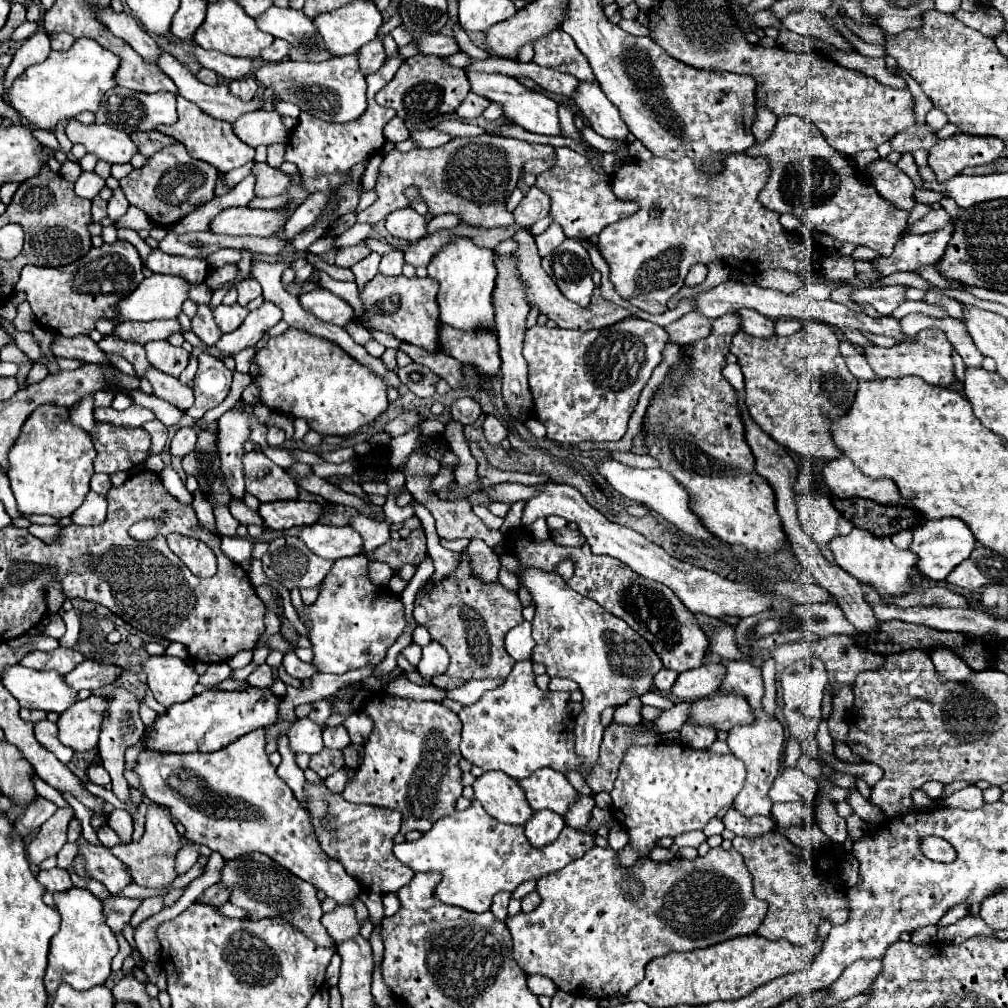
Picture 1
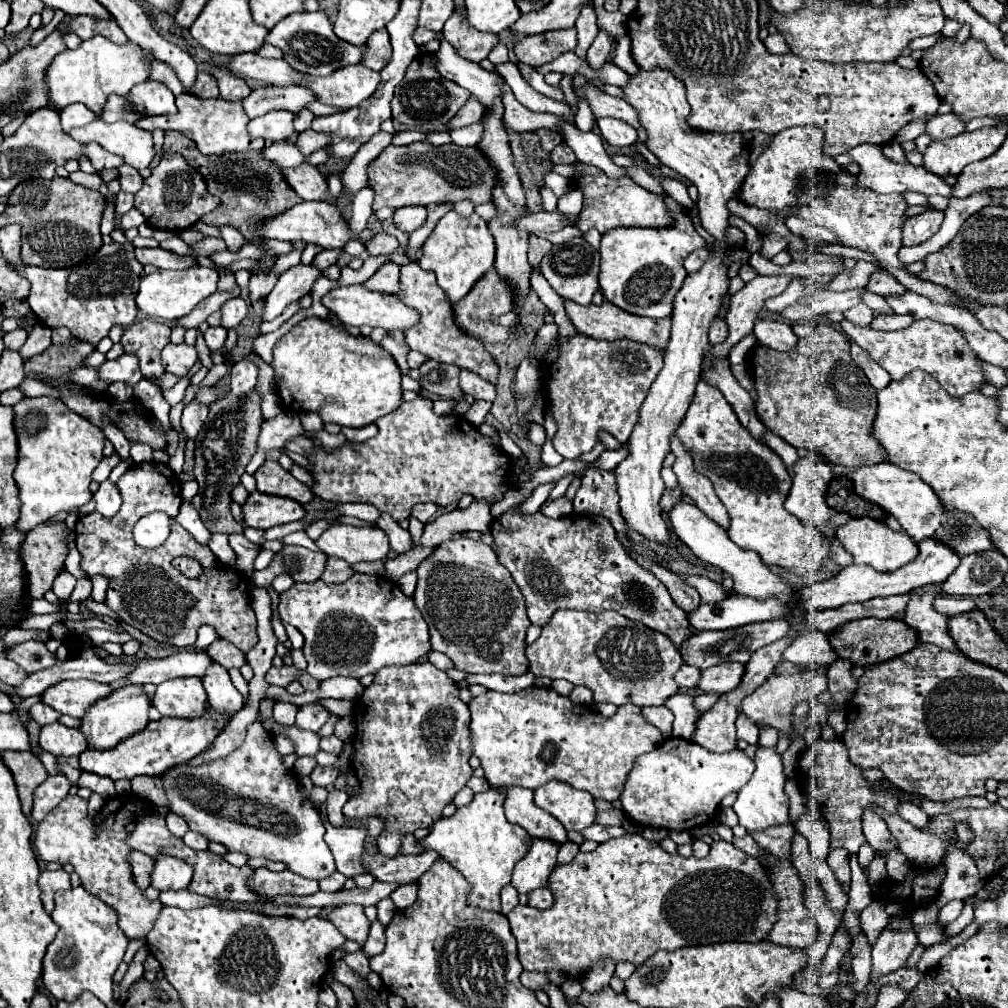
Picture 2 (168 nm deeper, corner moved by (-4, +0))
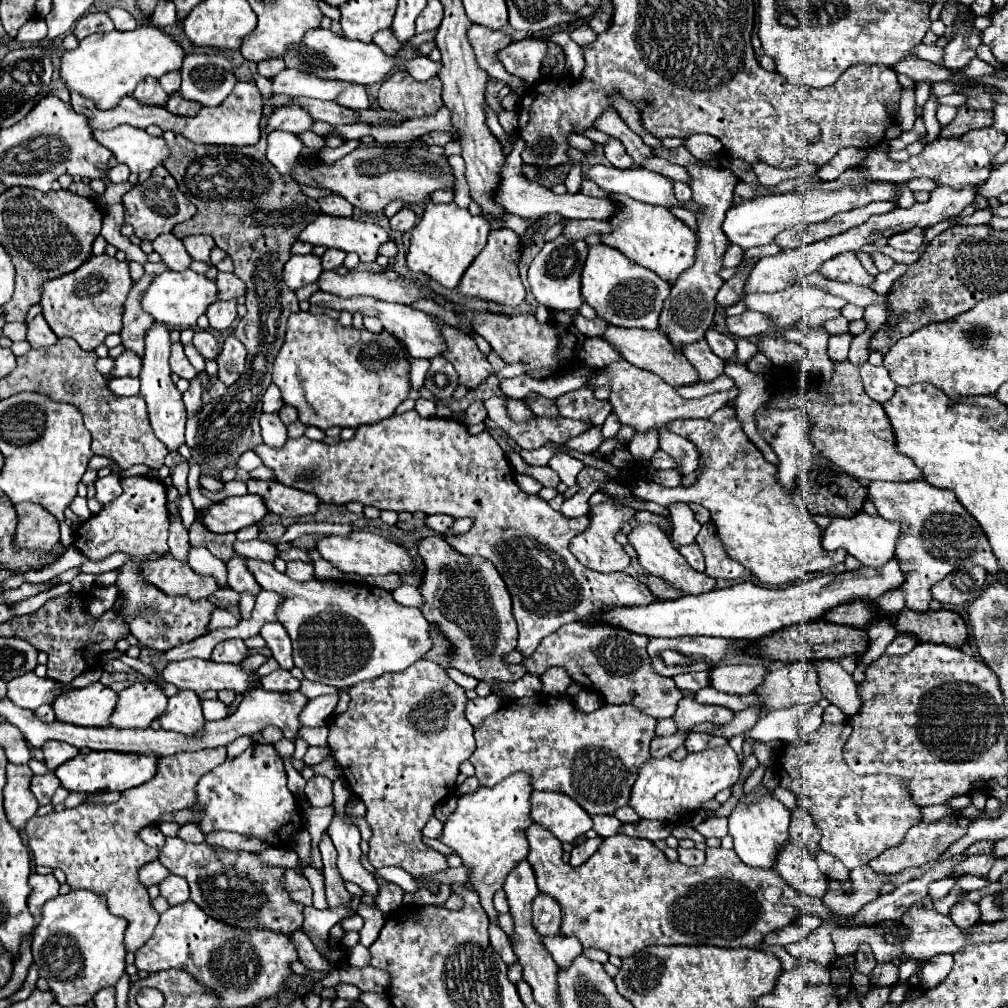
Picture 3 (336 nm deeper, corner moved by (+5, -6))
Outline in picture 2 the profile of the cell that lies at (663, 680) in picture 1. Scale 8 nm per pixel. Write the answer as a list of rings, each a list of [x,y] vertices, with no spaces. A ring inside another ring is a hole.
[[[682,664],[680,670],[674,674],[674,682],[678,684],[680,690],[688,690],[688,688],[694,688],[696,682],[698,682],[700,674],[698,674],[698,668],[694,666],[688,666],[688,664]]]

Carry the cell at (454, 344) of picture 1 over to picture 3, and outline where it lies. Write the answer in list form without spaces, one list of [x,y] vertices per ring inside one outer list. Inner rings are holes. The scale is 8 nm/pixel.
[[[501,228],[497,232],[491,230],[487,246],[481,250],[481,256],[473,260],[473,264],[467,268],[465,276],[461,278],[459,292],[499,304],[521,304],[525,300],[525,288],[519,280],[519,268],[517,268],[519,260],[521,260],[519,236],[509,228]]]

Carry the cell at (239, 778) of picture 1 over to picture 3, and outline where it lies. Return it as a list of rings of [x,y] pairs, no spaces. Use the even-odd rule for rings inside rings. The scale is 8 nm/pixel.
[[[251,744],[243,754],[239,754],[233,760],[225,760],[221,766],[213,768],[207,772],[199,784],[197,784],[197,804],[205,806],[203,820],[201,820],[201,830],[205,834],[213,830],[229,830],[229,832],[239,832],[245,836],[261,836],[269,846],[279,848],[279,844],[285,844],[291,834],[301,828],[301,812],[297,810],[297,800],[295,796],[287,790],[287,774],[283,768],[283,762],[273,746],[265,744]]]

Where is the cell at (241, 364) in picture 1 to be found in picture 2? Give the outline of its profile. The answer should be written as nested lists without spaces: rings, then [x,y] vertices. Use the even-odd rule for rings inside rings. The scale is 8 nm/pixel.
[[[240,360],[230,370],[230,392],[238,398],[246,398],[256,384],[256,366],[252,362]]]

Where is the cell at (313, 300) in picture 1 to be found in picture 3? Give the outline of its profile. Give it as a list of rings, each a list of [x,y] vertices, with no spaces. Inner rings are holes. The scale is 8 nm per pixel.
[[[315,292],[311,298],[309,298],[309,304],[319,304],[319,306],[331,306],[335,310],[349,310],[351,314],[355,312],[361,312],[363,316],[377,316],[383,324],[385,330],[393,332],[409,350],[411,358],[435,358],[439,354],[443,354],[447,350],[447,344],[441,336],[441,330],[439,326],[435,324],[433,316],[421,312],[421,310],[415,310],[411,306],[403,306],[403,304],[391,304],[391,302],[383,302],[383,300],[373,300],[369,296],[355,296],[355,298],[339,298],[339,296],[333,296],[333,294],[327,294],[327,292]]]

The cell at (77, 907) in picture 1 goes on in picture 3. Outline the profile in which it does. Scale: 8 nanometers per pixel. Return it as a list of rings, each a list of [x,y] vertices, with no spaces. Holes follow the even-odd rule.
[[[89,890],[57,896],[43,906],[41,922],[33,930],[33,960],[39,966],[39,976],[49,982],[57,1004],[87,1004],[95,992],[117,984],[125,972],[125,928],[127,920],[113,916],[105,898]]]

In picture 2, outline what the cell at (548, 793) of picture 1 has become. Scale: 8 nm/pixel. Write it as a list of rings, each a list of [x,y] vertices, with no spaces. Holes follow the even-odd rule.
[[[550,780],[546,786],[534,790],[538,808],[552,814],[566,830],[584,830],[594,822],[594,798],[590,792],[576,790],[568,782]]]

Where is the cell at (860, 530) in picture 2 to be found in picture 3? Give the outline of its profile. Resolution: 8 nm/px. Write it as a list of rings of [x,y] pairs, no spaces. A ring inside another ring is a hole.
[[[859,512],[851,518],[833,518],[831,524],[823,530],[823,548],[825,550],[847,550],[855,556],[863,566],[883,566],[895,556],[895,542],[899,538],[899,524],[883,520],[881,516],[869,516],[867,512]]]

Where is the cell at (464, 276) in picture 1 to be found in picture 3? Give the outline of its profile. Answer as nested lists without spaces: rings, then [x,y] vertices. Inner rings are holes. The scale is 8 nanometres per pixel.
[[[427,202],[425,212],[419,224],[411,230],[411,244],[407,252],[407,268],[411,272],[423,272],[431,280],[439,282],[445,288],[455,288],[469,268],[469,264],[477,258],[477,254],[485,248],[489,236],[489,222],[481,216],[471,216],[467,208],[459,208],[455,202],[437,204]]]

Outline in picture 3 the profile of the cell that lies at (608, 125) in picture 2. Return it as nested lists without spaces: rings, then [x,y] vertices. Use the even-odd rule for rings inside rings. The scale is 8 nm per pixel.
[[[611,138],[603,148],[605,148],[605,158],[611,162],[611,166],[621,168],[621,170],[631,170],[631,168],[635,168],[631,156],[625,152],[625,146],[623,146],[619,140]]]

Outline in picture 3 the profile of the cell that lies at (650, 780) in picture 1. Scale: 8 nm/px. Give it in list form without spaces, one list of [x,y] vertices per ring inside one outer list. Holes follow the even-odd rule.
[[[729,744],[721,748],[707,748],[705,752],[697,754],[687,754],[687,758],[681,762],[675,762],[669,756],[661,760],[651,758],[639,770],[629,804],[641,818],[677,824],[681,820],[689,820],[699,810],[701,802],[711,800],[725,788],[731,788],[739,778],[739,770],[741,762]]]

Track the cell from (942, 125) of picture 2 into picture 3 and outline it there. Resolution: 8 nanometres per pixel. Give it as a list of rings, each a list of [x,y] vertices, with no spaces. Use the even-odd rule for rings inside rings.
[[[957,108],[957,116],[955,120],[941,130],[941,136],[943,138],[957,138],[957,136],[963,136],[965,132],[969,130],[975,130],[975,128],[991,128],[995,122],[995,114],[993,110],[989,112],[977,112],[975,108]]]

